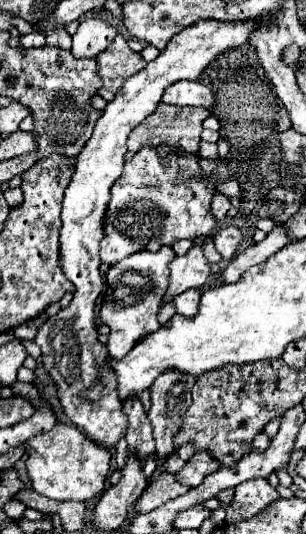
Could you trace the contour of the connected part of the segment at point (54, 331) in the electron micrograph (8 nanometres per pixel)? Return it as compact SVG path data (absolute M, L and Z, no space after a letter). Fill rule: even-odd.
M205 21L187 27L165 47L159 57L147 63L139 73L129 77L123 87L117 91L115 99L107 103L105 111L101 113L91 139L85 143L81 155L75 159L75 173L63 197L61 209L61 237L59 237L59 263L69 281L75 285L73 301L61 309L55 317L49 317L43 327L39 329L35 343L41 347L41 363L53 377L59 389L59 399L67 419L77 425L89 439L103 445L115 445L127 431L127 417L123 413L123 403L117 395L117 377L109 367L109 353L105 345L97 339L97 325L95 325L95 303L101 295L105 283L99 273L99 243L105 237L103 231L103 215L107 211L111 199L111 187L123 173L125 153L127 153L127 137L129 133L147 117L151 115L165 89L183 79L197 79L205 67L223 51L231 47L245 45L249 39L249 31L253 27L263 27L261 23L217 23ZM93 385L103 385L101 397L97 401L83 399L83 391L91 389Z

